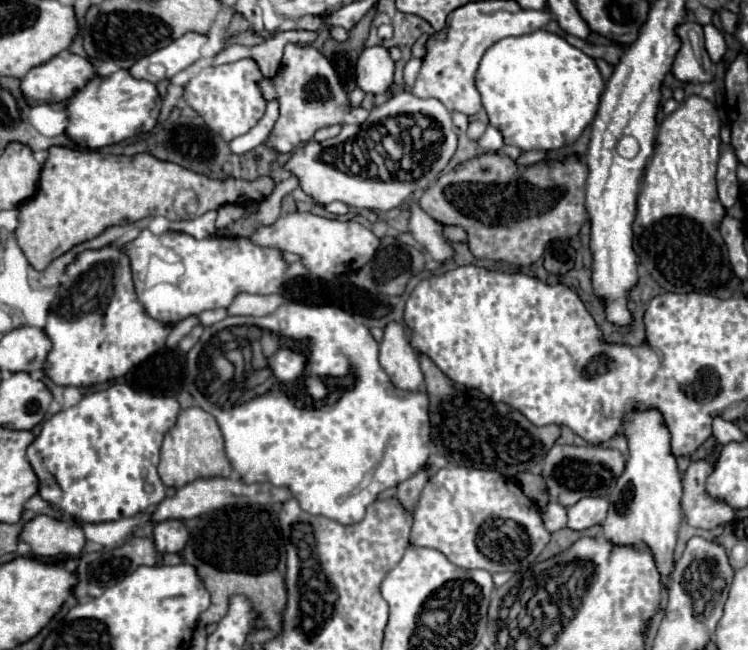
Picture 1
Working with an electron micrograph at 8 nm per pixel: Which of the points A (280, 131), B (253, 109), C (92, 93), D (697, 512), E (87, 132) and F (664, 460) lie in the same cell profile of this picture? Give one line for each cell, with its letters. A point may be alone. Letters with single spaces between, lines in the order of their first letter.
A
B
C E
D
F

